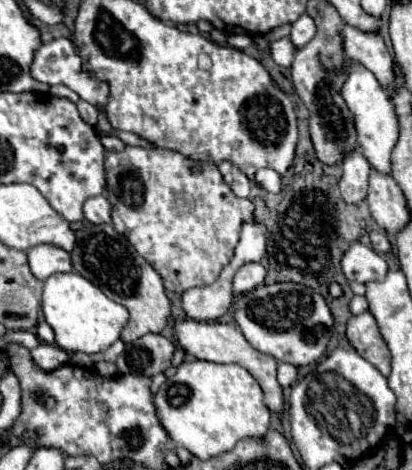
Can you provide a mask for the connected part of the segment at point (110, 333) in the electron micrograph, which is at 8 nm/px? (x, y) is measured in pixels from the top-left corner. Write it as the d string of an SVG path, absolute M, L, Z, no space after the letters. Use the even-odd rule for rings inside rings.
M57 273L51 275L43 285L43 303L41 303L45 321L55 331L55 341L67 353L103 353L107 351L117 339L127 323L129 311L119 303L111 301L99 287L87 281L83 275L71 273Z

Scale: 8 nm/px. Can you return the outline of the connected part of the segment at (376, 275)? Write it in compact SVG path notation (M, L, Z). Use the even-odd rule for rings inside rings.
M355 241L351 249L341 259L343 273L349 281L367 283L367 281L383 281L383 277L389 271L387 261L375 253L371 247L365 247L363 243Z

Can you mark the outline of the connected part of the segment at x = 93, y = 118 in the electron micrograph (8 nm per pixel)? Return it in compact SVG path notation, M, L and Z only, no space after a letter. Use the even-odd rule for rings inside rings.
M79 101L79 103L77 103L77 109L79 109L79 115L81 115L87 123L91 123L91 125L95 127L95 123L97 123L97 109L95 109L91 103L87 103L87 101Z

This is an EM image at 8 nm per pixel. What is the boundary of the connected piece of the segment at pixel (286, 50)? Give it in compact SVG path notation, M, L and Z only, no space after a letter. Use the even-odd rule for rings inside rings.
M283 37L283 39L277 39L277 41L269 41L267 49L269 49L271 59L277 65L281 65L281 67L289 67L291 65L293 55L295 55L295 45L291 43L289 37Z

